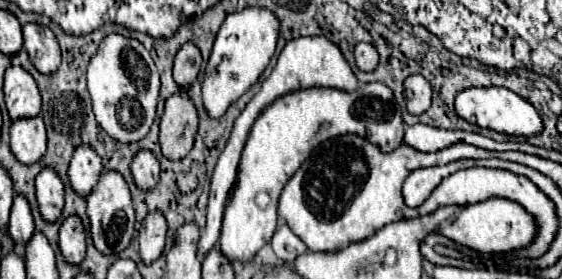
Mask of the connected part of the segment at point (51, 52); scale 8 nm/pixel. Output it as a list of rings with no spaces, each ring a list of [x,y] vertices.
[[[25,24],[23,26],[23,48],[27,50],[35,68],[43,74],[53,74],[61,62],[61,50],[55,34],[49,26]]]

